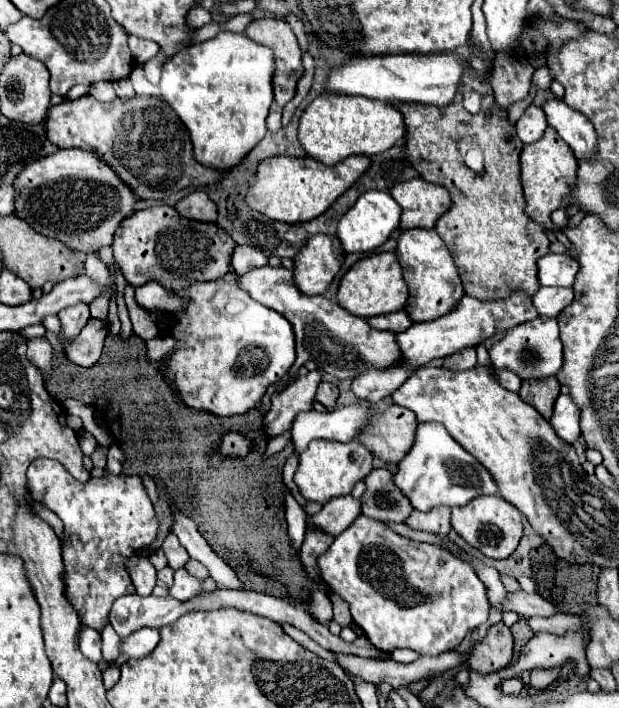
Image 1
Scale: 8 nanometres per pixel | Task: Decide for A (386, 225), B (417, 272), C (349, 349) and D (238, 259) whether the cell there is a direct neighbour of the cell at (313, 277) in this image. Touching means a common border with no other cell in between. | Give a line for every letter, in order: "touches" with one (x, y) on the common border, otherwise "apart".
A: touches (340, 243)
B: apart
C: touches (299, 289)
D: apart

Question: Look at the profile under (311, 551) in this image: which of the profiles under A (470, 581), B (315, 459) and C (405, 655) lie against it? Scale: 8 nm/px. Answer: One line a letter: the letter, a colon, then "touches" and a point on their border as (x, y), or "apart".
A: touches (319, 557)
B: apart
C: apart

